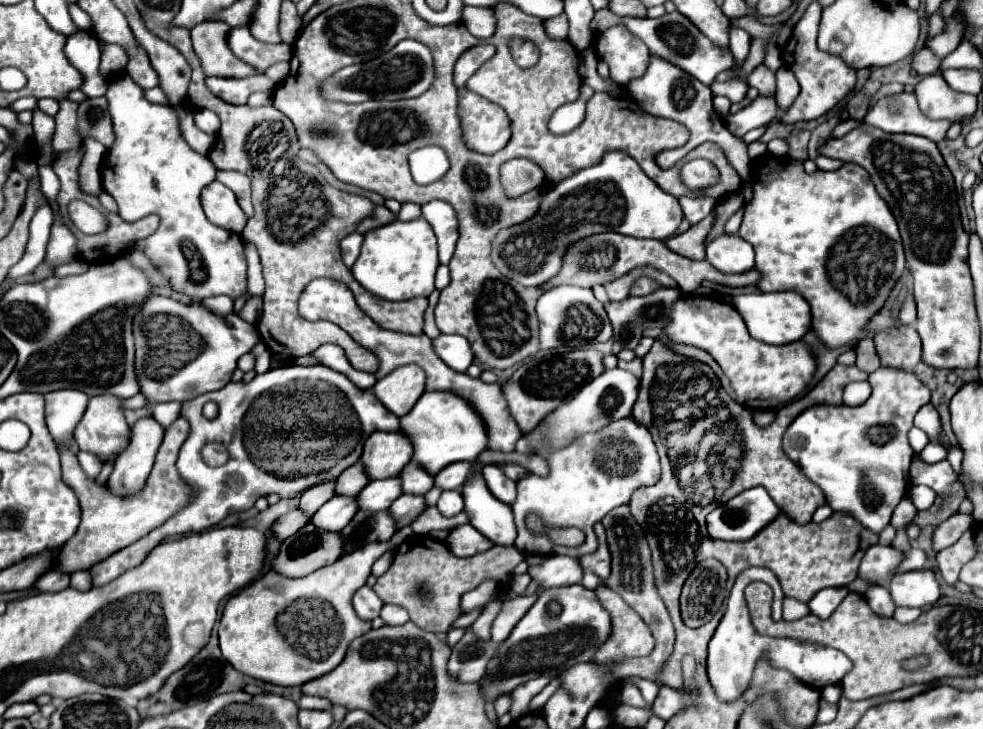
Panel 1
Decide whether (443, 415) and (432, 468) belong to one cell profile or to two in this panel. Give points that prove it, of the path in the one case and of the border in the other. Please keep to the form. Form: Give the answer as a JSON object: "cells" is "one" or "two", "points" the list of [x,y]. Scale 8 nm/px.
{"cells":"one","points":[[443,442]]}

